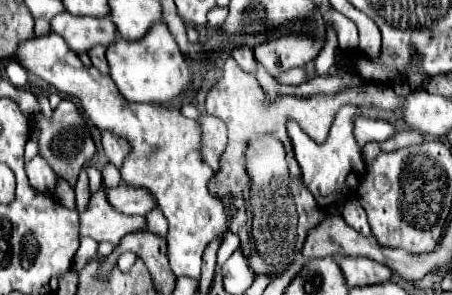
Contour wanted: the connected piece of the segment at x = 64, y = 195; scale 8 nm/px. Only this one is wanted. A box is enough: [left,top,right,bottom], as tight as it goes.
[55,179,77,209]

